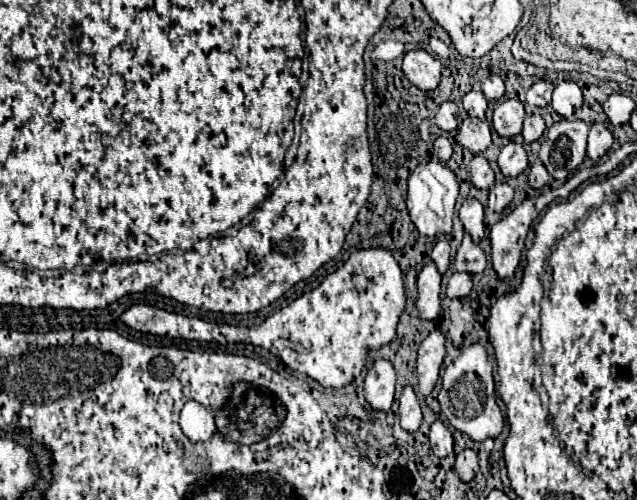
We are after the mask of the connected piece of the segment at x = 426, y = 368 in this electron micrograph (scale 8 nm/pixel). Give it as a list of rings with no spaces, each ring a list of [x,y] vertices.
[[[433,330],[419,346],[417,350],[417,380],[419,380],[419,390],[423,396],[431,394],[431,390],[437,384],[439,378],[439,368],[445,358],[445,336],[439,330]]]

